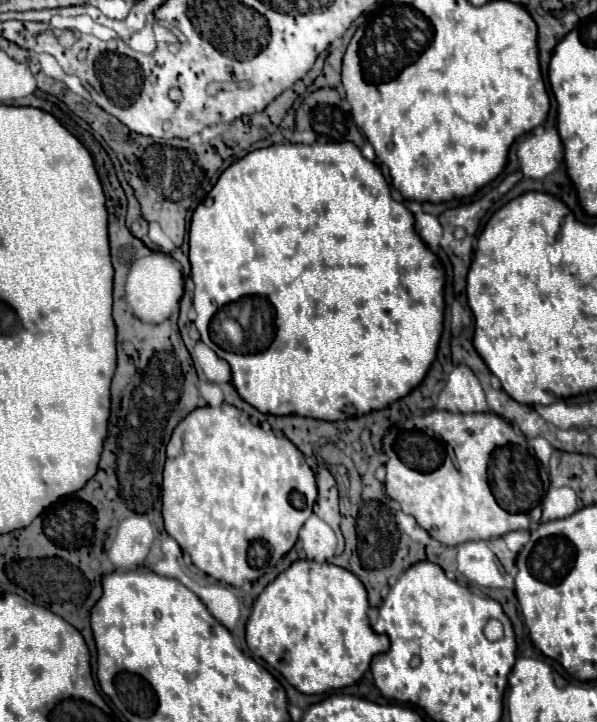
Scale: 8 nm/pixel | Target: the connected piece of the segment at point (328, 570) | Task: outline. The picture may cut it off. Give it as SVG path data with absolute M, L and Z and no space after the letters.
M302 559L294 561L258 595L248 617L246 641L256 659L260 657L278 673L282 673L282 677L300 693L320 695L356 683L370 667L372 657L388 651L388 637L382 637L372 631L366 611L366 589L364 585L360 585L360 581L356 581L356 575L332 563L316 563Z

